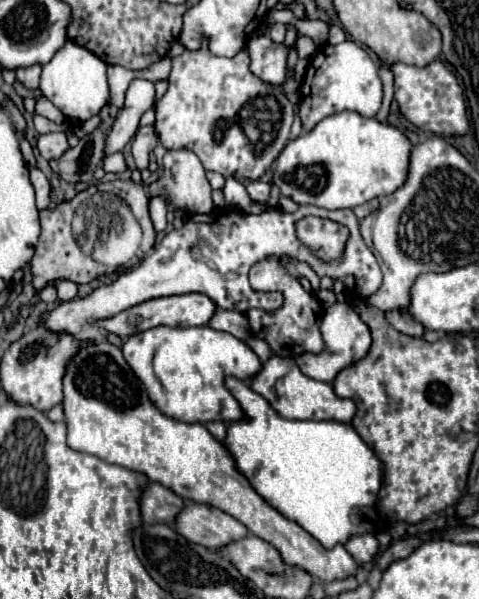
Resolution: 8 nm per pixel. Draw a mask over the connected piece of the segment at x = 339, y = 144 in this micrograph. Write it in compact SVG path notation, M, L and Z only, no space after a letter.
M342 111L324 117L312 131L290 139L278 159L272 165L272 183L280 189L282 197L290 197L298 205L316 205L324 209L352 209L370 201L372 197L382 197L394 193L408 175L408 155L410 141L402 131L380 123L376 119L366 119L354 111Z

